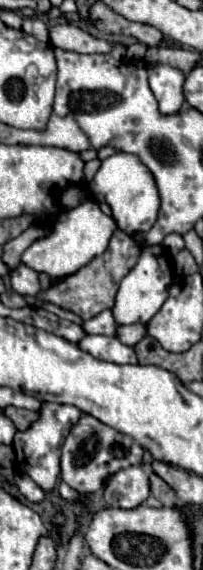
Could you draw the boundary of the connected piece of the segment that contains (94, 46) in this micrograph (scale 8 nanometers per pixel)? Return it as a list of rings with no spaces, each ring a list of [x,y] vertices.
[[[59,23],[59,25],[51,27],[49,39],[51,39],[51,45],[55,45],[59,49],[67,49],[67,51],[77,51],[77,53],[109,53],[117,45],[113,41],[99,39],[71,23],[67,23],[67,25]]]

